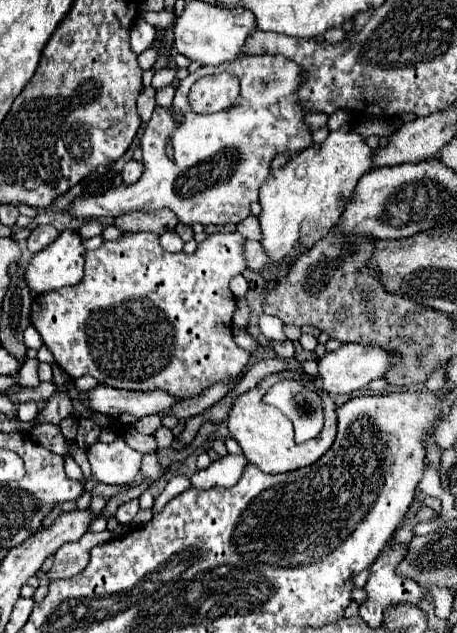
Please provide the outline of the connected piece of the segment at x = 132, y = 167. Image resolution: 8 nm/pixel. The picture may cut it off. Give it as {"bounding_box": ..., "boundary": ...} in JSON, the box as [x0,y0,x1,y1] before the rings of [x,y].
{"bounding_box":[123,159,143,185],"boundary":[[[131,159],[129,163],[125,163],[125,167],[123,167],[123,185],[131,185],[131,183],[137,183],[139,181],[139,177],[143,175],[143,163],[139,163],[139,161],[135,161],[135,159]]]}

